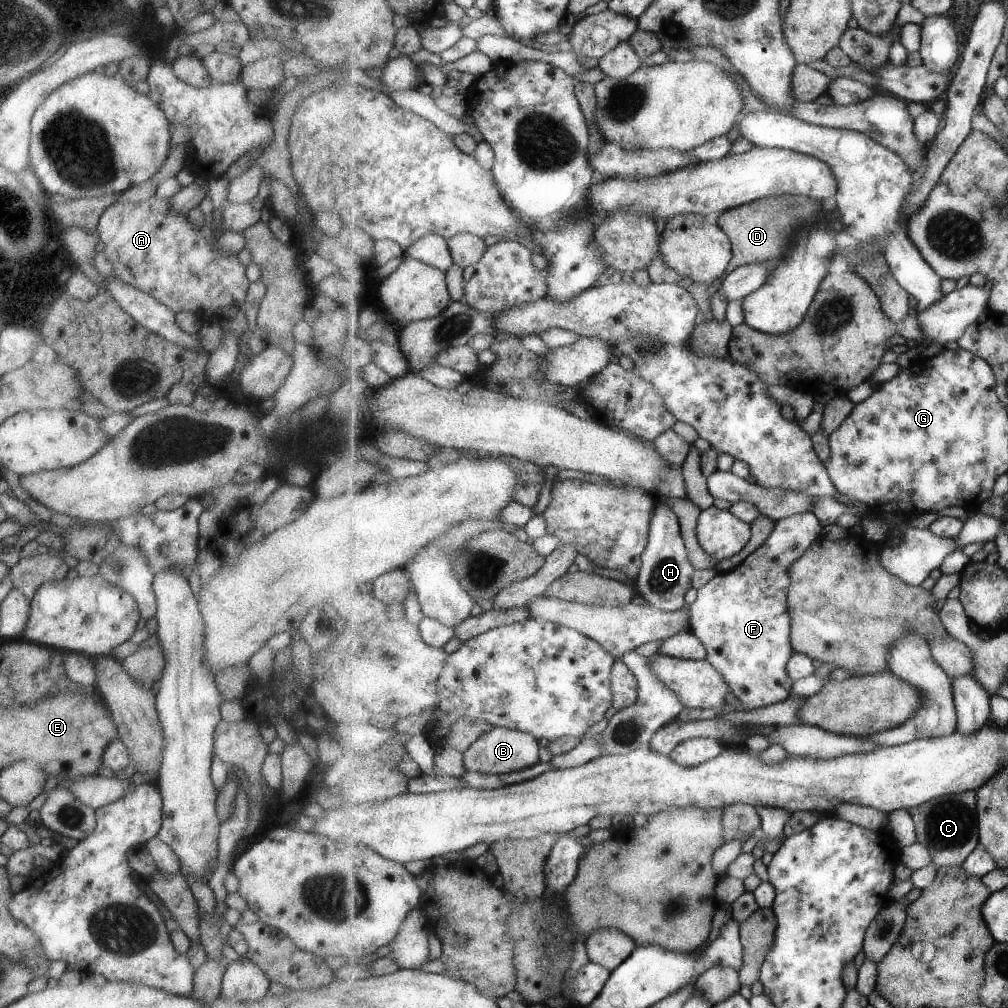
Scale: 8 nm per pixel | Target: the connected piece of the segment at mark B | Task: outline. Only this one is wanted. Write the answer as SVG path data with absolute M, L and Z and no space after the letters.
M495 727L482 734L465 752L464 763L467 771L503 774L522 771L539 762L539 742L537 737L525 731L505 727Z

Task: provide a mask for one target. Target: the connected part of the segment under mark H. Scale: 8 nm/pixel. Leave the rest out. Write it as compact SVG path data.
M658 499L651 519L649 542L642 554L642 567L635 579L637 594L643 595L651 606L659 610L668 613L680 611L685 608L685 594L691 588L695 569L689 558L678 514L671 505L661 504Z

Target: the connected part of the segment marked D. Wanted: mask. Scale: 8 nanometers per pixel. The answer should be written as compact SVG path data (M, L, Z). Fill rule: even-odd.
M775 195L726 210L720 214L716 223L731 237L734 255L721 278L711 282L706 289L706 299L711 303L713 294L719 290L722 280L740 266L761 263L769 259L783 259L786 246L797 229L814 225L817 216L821 218L821 204L805 195Z

